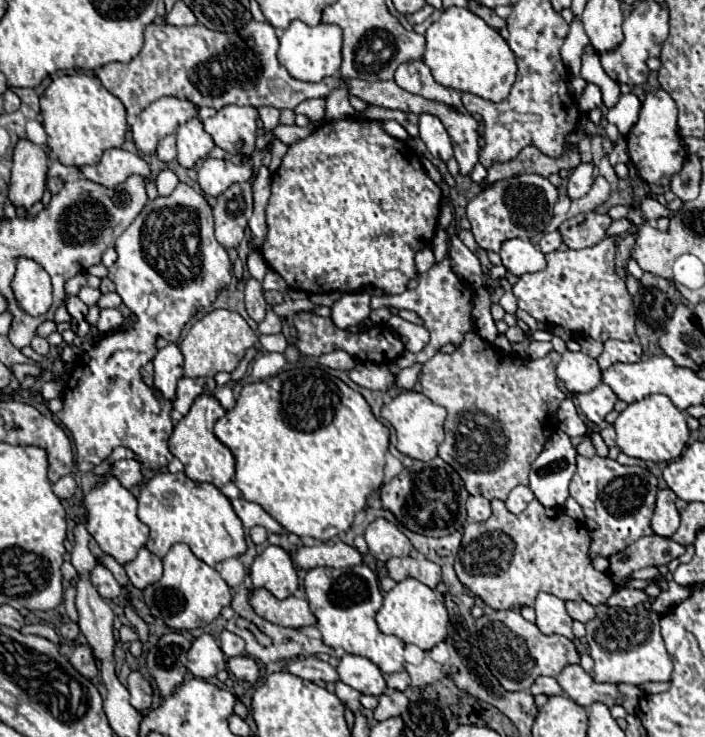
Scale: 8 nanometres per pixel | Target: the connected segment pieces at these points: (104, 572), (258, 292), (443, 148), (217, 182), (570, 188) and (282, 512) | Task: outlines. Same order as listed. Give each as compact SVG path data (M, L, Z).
M97 565L91 571L91 583L103 599L117 599L119 597L119 583L115 581L115 577L109 569Z
M247 277L245 279L245 307L247 307L247 313L249 313L249 317L253 321L261 323L265 319L267 303L263 299L263 287L253 277Z
M421 113L421 119L419 119L419 137L423 139L423 143L427 145L429 153L435 159L441 159L443 163L447 163L453 157L451 139L449 139L443 123L435 115Z
M207 157L203 167L197 171L199 173L199 185L205 195L221 195L227 187L233 183L249 181L251 179L251 167L239 167L229 159L215 159Z
M581 163L577 169L571 171L569 183L567 183L567 195L569 199L583 197L593 185L593 163Z
M301 367L301 369L289 369L289 371L281 371L279 375L275 375L273 379L269 381L257 381L257 383L249 383L249 385L243 385L241 389L241 395L237 397L235 401L235 407L229 409L225 413L225 417L221 417L217 423L215 423L215 437L225 443L233 457L235 457L235 485L241 489L243 497L247 501L253 501L257 505L261 505L275 521L279 521L289 533L295 533L299 537L313 537L317 541L327 541L331 537L337 537L341 533L345 533L351 523L353 523L353 517L357 511L361 511L367 503L367 497L369 493L379 487L383 483L383 467L385 467L385 453L387 453L387 447L389 447L389 429L379 423L375 419L375 415L371 413L371 407L367 405L367 401L363 399L361 393L353 391L351 387L347 387L339 377L333 377L329 375L327 371L323 369L317 369L317 367Z

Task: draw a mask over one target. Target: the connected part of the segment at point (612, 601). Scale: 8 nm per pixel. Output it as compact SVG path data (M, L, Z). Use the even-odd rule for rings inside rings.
M623 587L623 589L617 589L617 591L607 599L607 605L609 605L609 607L619 605L619 607L628 609L635 607L639 601L649 601L649 597L647 597L643 591L639 591L639 589L627 589L627 587Z

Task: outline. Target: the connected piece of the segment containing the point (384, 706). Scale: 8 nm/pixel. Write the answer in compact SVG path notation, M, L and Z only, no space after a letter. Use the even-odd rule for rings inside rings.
M397 691L393 695L387 695L383 693L379 697L379 705L373 709L373 717L377 721L383 721L383 719L389 719L389 717L401 717L404 721L409 718L409 699L405 693Z

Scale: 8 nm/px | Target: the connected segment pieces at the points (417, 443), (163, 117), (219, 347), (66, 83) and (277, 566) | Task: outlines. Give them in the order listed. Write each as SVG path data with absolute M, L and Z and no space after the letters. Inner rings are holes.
M403 391L381 409L381 417L387 419L397 431L397 449L403 455L409 455L419 461L431 461L437 457L437 447L443 441L445 415L447 413L441 405L435 405L431 399L417 391Z
M161 97L137 117L135 125L131 127L133 143L141 153L155 155L157 143L165 135L175 133L181 123L189 121L195 115L197 107L193 103L175 97Z
M213 309L203 319L199 319L187 333L185 339L181 339L181 353L185 357L183 375L185 377L213 377L219 371L233 371L239 361L245 357L245 351L257 343L257 335L251 331L247 321L229 309Z
M85 73L59 75L41 95L41 115L47 133L47 145L63 165L95 165L103 151L121 147L127 133L125 107L111 95L97 77Z
M269 545L261 555L255 557L249 575L255 587L271 591L277 599L291 597L299 585L291 555L283 547L275 545Z

